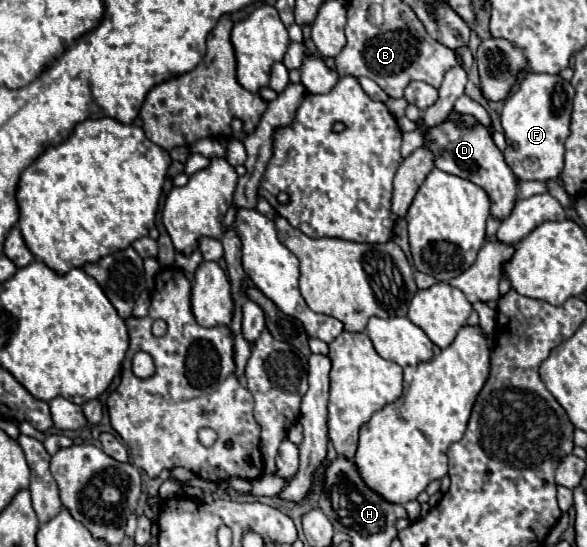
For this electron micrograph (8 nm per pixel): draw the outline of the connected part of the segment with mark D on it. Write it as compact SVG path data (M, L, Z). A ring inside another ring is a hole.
M453 114L451 118L443 120L441 124L427 128L425 132L425 148L435 154L435 168L455 174L459 178L471 180L473 184L481 186L487 196L491 198L491 216L503 220L511 214L511 208L515 206L515 196L517 196L517 182L515 174L507 166L501 150L495 146L491 132L487 126L481 122L473 124L471 128L465 128L459 122L461 114Z

